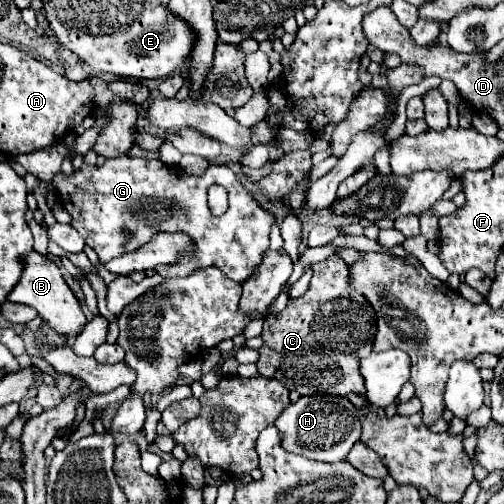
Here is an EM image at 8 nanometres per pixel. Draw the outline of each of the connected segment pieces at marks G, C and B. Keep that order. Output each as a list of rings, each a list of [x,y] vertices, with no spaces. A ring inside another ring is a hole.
[[[118,157],[108,159],[102,167],[84,165],[72,175],[56,173],[52,185],[72,217],[72,227],[98,253],[100,263],[140,249],[160,231],[184,231],[194,239],[196,255],[174,265],[176,277],[192,275],[204,267],[218,267],[232,281],[244,283],[268,251],[274,217],[254,201],[228,165],[210,165],[204,177],[192,177],[180,167],[168,167],[156,159]],[[214,183],[226,187],[230,199],[228,211],[222,217],[212,215],[206,201],[208,187]],[[124,229],[132,231],[134,237],[130,241],[124,239]]]
[[[328,257],[312,267],[314,277],[306,295],[290,299],[286,309],[274,317],[266,317],[262,339],[264,345],[258,349],[260,359],[256,363],[258,373],[264,377],[278,379],[286,389],[298,391],[300,395],[366,395],[364,379],[358,371],[360,357],[368,357],[376,337],[376,317],[374,307],[368,299],[350,287],[350,267],[340,257]]]
[[[30,251],[30,253],[22,255],[22,263],[24,263],[24,271],[22,271],[18,283],[14,285],[14,289],[10,291],[8,301],[18,301],[18,303],[34,307],[38,311],[38,315],[42,319],[46,319],[50,323],[50,327],[56,329],[62,335],[68,335],[68,337],[78,335],[80,329],[86,323],[86,317],[84,317],[82,309],[80,309],[78,299],[74,297],[74,293],[66,285],[58,265],[50,257],[40,255],[36,251]]]

